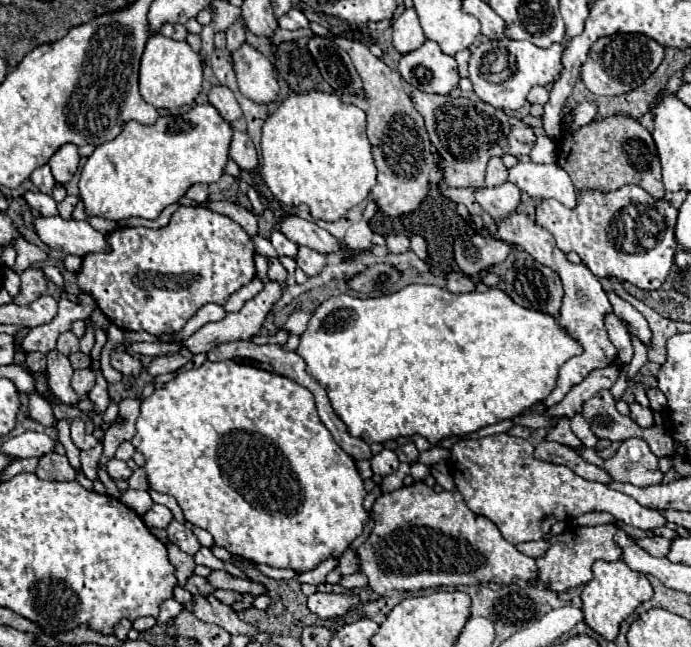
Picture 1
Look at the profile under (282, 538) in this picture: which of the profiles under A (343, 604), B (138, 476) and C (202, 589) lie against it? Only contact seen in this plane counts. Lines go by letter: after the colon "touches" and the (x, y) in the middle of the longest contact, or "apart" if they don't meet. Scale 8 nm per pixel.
A: apart
B: touches (147, 477)
C: apart

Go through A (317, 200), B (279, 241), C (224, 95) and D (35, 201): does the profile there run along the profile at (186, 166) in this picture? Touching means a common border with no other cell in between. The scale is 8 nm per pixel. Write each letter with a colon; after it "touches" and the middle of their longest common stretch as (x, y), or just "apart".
A: apart
B: apart
C: touches (219, 112)
D: apart

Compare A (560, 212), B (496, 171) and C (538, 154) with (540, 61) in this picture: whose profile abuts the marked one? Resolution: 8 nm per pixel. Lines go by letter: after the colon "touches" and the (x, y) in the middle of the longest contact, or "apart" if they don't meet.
A: apart
B: apart
C: apart

